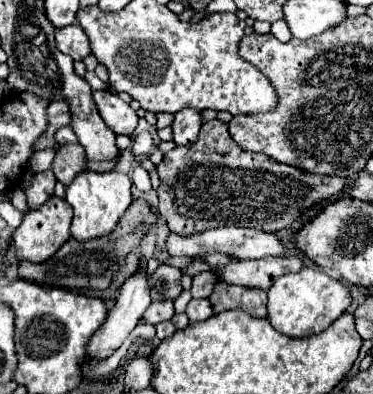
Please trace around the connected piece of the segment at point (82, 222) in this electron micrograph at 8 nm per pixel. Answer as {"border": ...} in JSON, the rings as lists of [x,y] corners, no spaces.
{"border":[[[84,171],[76,175],[76,179],[66,187],[66,203],[74,211],[72,225],[70,225],[72,237],[76,241],[86,241],[100,235],[108,235],[116,227],[116,223],[120,221],[128,205],[132,203],[130,187],[132,187],[130,177],[118,171],[108,171],[108,173]]]}

